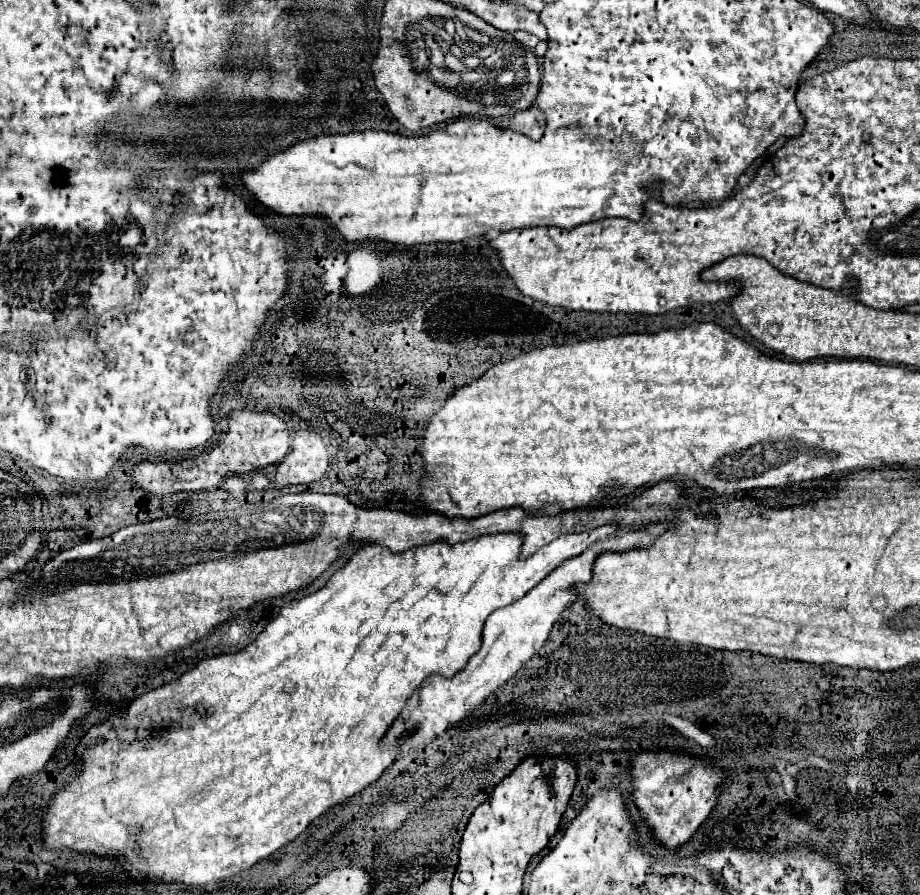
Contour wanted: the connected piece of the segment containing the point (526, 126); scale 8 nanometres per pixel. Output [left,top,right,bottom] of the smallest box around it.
[508,102,546,140]

